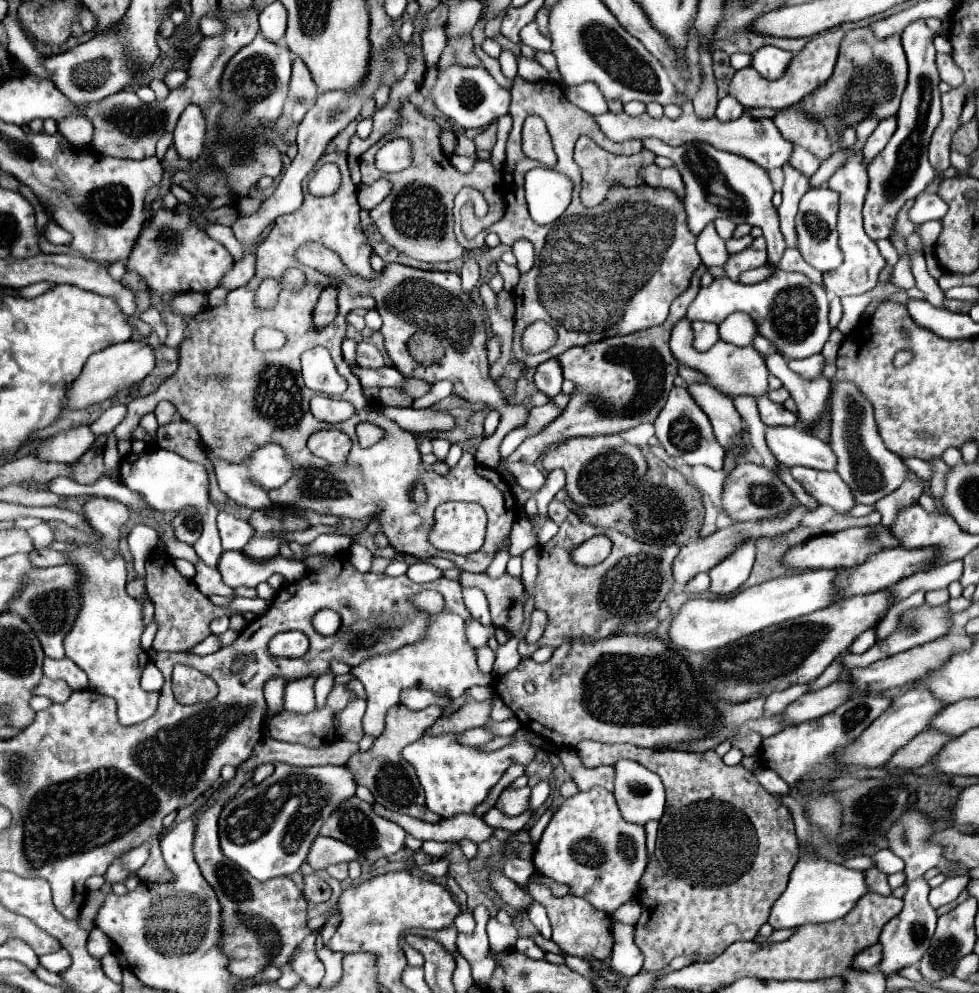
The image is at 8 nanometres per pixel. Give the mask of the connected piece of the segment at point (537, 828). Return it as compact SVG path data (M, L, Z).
M546 810L546 812L544 812L540 818L538 818L538 822L532 826L532 830L530 830L530 840L532 840L532 844L538 844L538 842L540 842L542 832L544 832L546 824L550 822L552 814L554 814L554 810Z

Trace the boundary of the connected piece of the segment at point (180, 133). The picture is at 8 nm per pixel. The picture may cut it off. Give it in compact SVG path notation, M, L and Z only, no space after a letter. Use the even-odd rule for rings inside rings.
M190 104L174 130L174 148L184 160L198 160L206 152L206 118L204 112Z

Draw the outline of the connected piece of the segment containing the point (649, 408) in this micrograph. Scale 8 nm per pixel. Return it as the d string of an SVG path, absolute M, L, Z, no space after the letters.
M700 264L700 268L694 272L690 280L688 290L672 302L670 314L664 324L638 330L628 336L604 338L600 342L582 348L570 348L564 354L560 354L556 360L562 366L562 376L566 380L576 382L576 390L572 392L572 398L564 408L564 412L554 422L544 426L538 434L526 438L508 456L508 460L534 464L550 444L558 444L576 436L618 434L636 428L638 424L654 422L666 404L668 392L672 390L672 380L676 378L678 370L678 362L668 346L672 324L676 324L676 320L686 316L688 304L696 298L696 292L700 288L700 276L704 272L706 268L704 264Z

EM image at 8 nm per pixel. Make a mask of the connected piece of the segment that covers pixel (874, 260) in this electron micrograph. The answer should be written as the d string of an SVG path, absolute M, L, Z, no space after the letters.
M848 152L848 158L844 160L844 164L828 180L828 186L840 194L838 232L840 232L840 250L844 254L844 262L840 268L824 274L824 286L828 292L832 292L840 298L866 294L878 284L880 270L886 266L886 262L880 256L876 242L866 236L864 226L862 226L862 204L864 204L864 196L868 192L868 174L866 174L866 164L862 160L862 154Z

